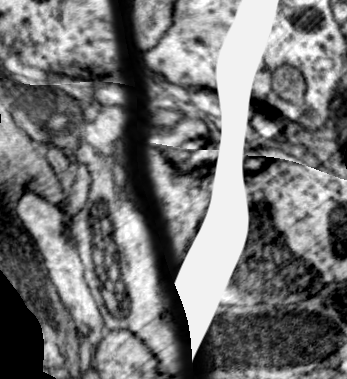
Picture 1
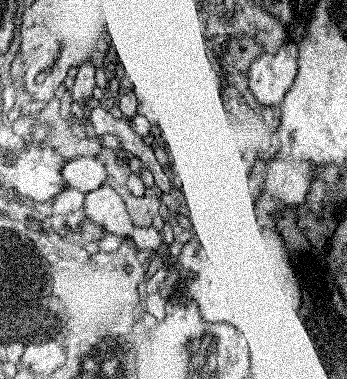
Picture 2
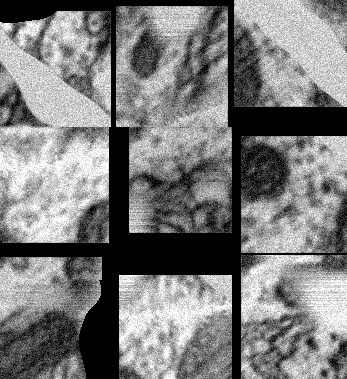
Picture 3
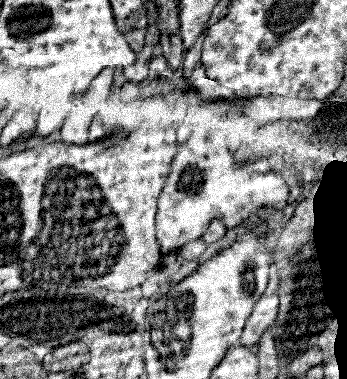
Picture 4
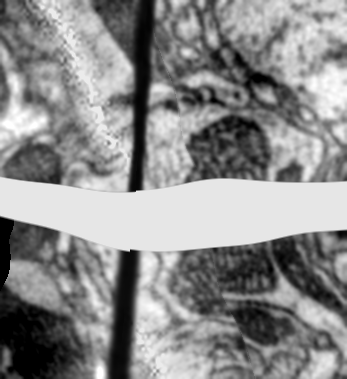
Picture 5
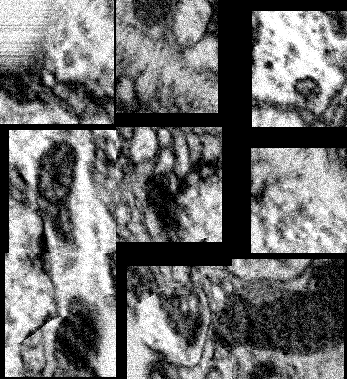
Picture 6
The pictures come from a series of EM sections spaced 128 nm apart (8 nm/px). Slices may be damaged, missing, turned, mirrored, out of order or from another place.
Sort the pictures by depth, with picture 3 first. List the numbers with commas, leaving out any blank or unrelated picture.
3, 5, 4, 1, 6, 2

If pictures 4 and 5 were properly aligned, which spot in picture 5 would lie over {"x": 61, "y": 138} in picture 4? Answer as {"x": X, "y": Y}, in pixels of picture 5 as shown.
{"x": 237, "y": 99}

